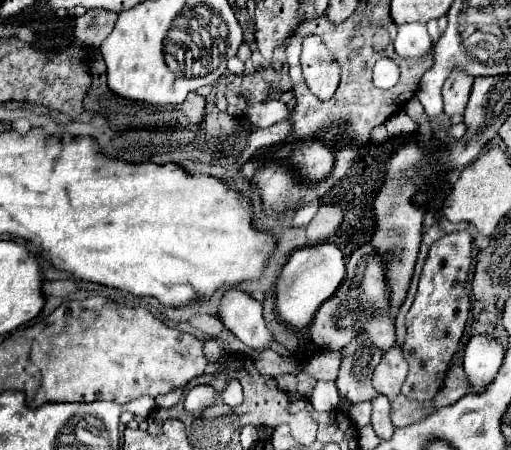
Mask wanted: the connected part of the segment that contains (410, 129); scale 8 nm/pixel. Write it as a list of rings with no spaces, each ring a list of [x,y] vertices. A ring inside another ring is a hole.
[[[398,111],[396,117],[390,117],[390,119],[386,121],[386,129],[388,129],[388,135],[390,135],[390,137],[400,137],[400,135],[416,133],[418,125],[406,115],[406,111]]]

